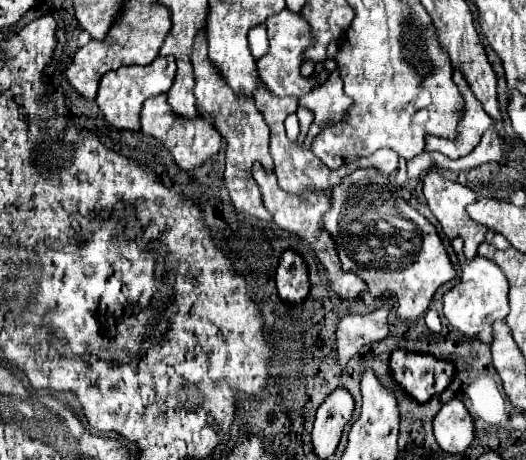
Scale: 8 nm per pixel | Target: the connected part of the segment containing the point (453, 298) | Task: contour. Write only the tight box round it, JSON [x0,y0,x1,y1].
[444,238,508,342]

